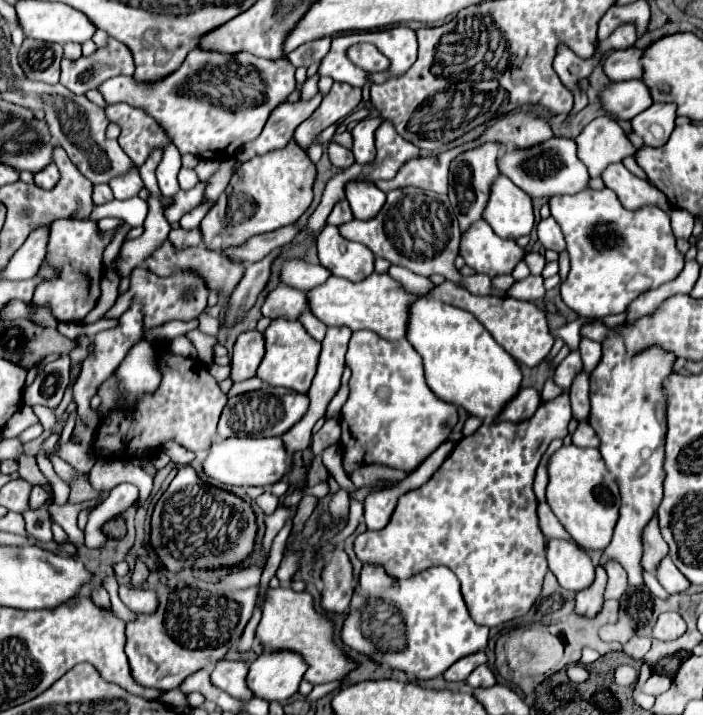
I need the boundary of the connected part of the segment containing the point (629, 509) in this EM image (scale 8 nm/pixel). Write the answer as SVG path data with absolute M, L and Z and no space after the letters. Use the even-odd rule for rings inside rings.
M608 337L602 343L602 361L592 371L590 379L590 417L588 423L596 431L600 439L600 453L606 461L606 469L618 481L620 487L620 519L612 537L612 543L606 547L602 563L608 559L618 561L626 569L628 584L631 587L642 585L642 529L654 517L660 501L662 501L662 463L664 463L664 437L666 437L666 399L662 395L662 381L672 373L674 355L662 351L660 347L650 347L634 357L626 353L624 341L620 337Z

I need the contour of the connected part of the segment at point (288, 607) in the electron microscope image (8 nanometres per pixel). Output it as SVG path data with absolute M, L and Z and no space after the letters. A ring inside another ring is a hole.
M280 585L278 589L268 587L264 597L258 599L258 607L262 619L256 627L256 639L264 651L274 653L286 649L298 653L308 665L304 679L312 685L338 681L348 673L348 669L354 669L354 663L332 643L332 621L312 607L312 597L308 593L296 593L288 585Z

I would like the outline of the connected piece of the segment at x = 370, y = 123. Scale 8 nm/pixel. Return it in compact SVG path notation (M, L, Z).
M366 119L360 121L354 129L354 157L356 163L370 163L376 157L376 147L374 147L374 131L378 129L378 125L382 123L382 119Z

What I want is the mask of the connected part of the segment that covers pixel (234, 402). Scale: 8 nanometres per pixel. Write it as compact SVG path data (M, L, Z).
M262 387L244 395L228 399L218 423L218 437L272 437L286 433L294 423L298 423L308 409L308 399L304 393L294 393L284 387Z

